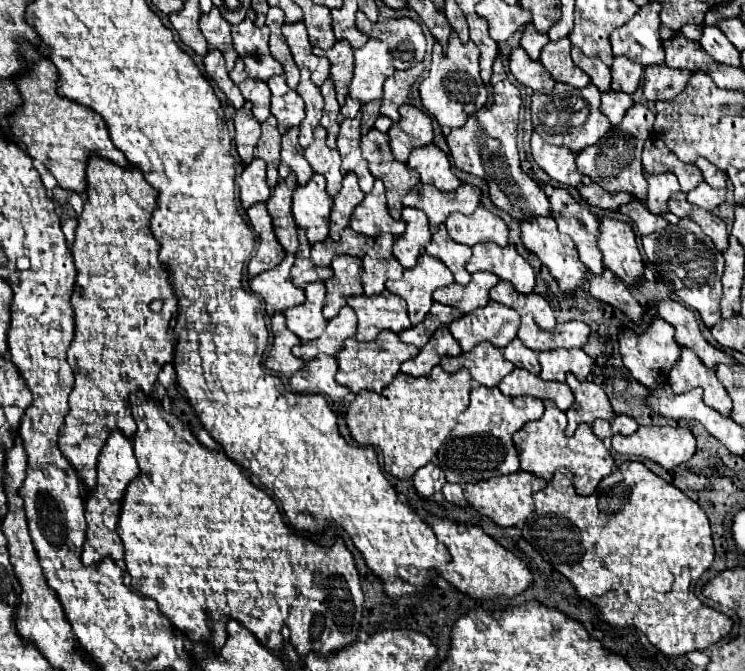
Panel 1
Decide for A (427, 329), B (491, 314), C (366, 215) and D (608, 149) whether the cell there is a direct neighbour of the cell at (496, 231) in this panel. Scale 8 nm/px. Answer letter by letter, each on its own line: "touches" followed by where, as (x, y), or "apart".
A: apart
B: apart
C: apart
D: apart

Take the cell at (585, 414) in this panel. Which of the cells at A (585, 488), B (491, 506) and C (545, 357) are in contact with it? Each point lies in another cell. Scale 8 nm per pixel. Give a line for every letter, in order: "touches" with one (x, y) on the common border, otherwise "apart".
A: touches (575, 430)
B: apart
C: touches (576, 378)

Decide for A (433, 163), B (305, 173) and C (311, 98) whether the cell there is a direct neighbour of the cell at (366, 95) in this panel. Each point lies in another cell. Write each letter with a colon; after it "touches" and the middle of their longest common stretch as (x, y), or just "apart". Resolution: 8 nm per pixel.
A: apart
B: apart
C: apart

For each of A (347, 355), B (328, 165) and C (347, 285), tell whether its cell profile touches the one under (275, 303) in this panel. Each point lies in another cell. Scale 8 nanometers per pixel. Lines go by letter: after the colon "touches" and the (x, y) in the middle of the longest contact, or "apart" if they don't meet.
A: apart
B: apart
C: apart

